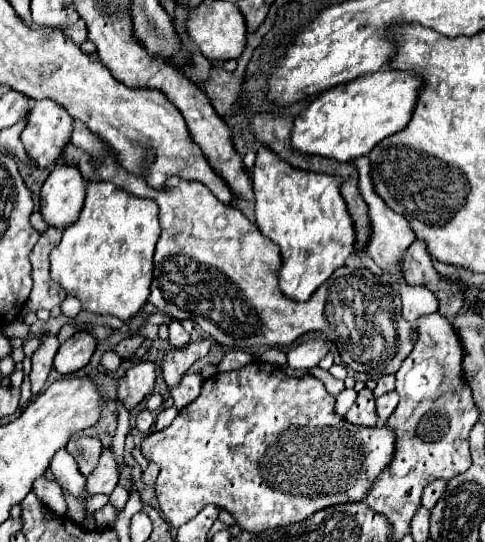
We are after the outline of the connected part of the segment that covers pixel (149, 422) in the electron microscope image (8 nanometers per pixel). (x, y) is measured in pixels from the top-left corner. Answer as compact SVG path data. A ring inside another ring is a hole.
M141 409L139 413L137 413L137 429L141 431L141 433L149 433L151 429L153 429L153 423L155 423L155 417L153 417L153 413L149 411L149 409Z

